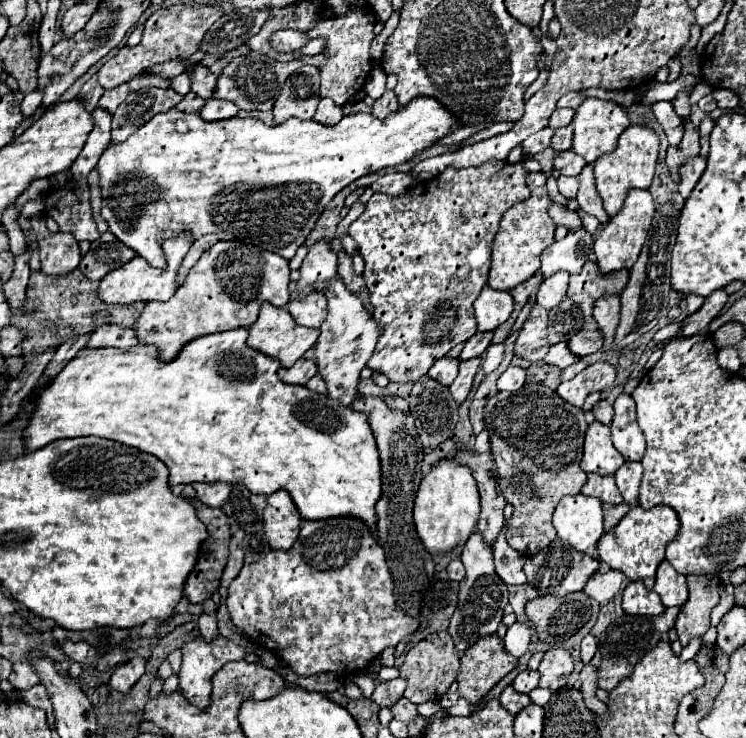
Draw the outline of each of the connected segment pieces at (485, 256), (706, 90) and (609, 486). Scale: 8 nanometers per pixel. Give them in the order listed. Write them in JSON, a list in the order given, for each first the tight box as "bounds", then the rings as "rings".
[{"bounds":[350,159,530,383],"rings":[[[494,159],[478,167],[446,167],[446,171],[430,181],[416,181],[396,199],[384,193],[374,193],[368,199],[364,213],[350,225],[350,237],[358,243],[358,253],[366,263],[362,277],[374,307],[372,317],[378,327],[382,327],[378,345],[368,361],[372,371],[386,375],[392,383],[416,381],[454,345],[468,341],[476,333],[472,303],[486,285],[490,249],[502,215],[514,203],[530,197],[526,177],[528,171],[524,169],[524,161],[508,163],[506,159]]]},{"bounds":[689,83,714,104],"rings":[[[698,83],[695,86],[695,89],[692,91],[690,97],[689,97],[689,101],[691,104],[696,104],[698,103],[698,101],[705,97],[708,94],[711,94],[713,92],[714,88],[711,87],[710,85],[706,84],[706,83]]]},{"bounds":[580,475,622,505],"rings":[[[588,475],[588,483],[582,487],[580,493],[588,495],[588,497],[596,497],[602,503],[610,503],[610,505],[622,503],[622,495],[620,495],[612,475],[606,475],[606,477],[602,477],[602,475]]]}]

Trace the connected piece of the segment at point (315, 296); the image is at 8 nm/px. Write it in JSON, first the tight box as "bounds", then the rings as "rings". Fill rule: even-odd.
{"bounds":[288,293,326,329],"rings":[[[310,293],[304,301],[292,301],[288,311],[300,325],[318,329],[326,317],[326,297],[322,293]]]}

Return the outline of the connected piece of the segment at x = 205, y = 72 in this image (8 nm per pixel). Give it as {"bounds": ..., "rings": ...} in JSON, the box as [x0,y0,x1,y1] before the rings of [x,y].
{"bounds":[184,63,216,99],"rings":[[[188,63],[184,71],[190,75],[192,91],[200,95],[202,99],[210,99],[214,83],[216,83],[216,75],[210,73],[210,69],[204,67],[202,63]]]}

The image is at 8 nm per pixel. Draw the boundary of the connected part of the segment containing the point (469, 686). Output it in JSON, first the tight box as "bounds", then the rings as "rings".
{"bounds":[458,633,518,705],"rings":[[[496,633],[478,639],[478,643],[474,643],[460,661],[458,695],[474,705],[518,665],[518,659],[504,649]]]}

